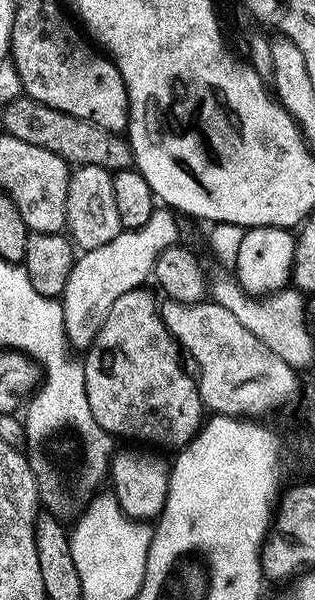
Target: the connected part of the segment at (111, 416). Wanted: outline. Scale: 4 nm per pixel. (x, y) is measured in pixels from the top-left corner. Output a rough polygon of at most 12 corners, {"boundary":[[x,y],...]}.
{"boundary":[[120,295],[84,383],[115,439],[181,447],[202,428],[195,374],[160,301]]}

